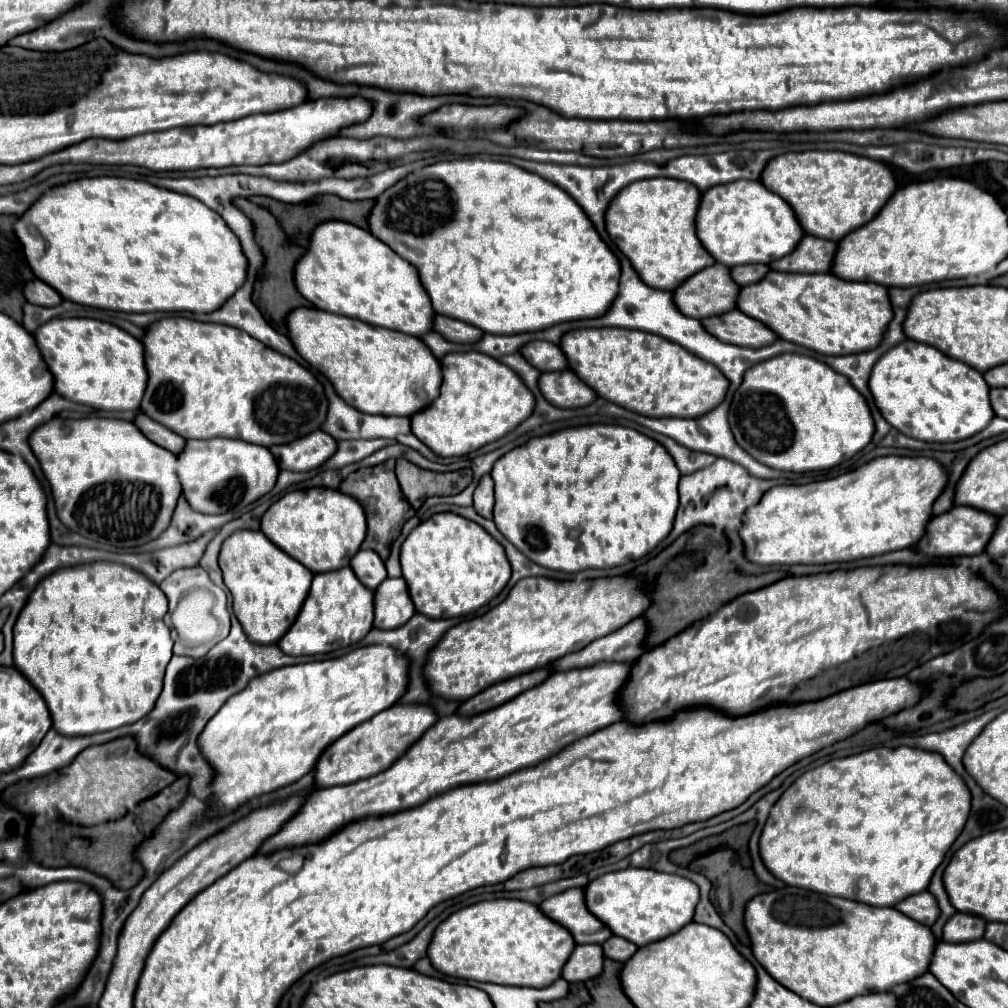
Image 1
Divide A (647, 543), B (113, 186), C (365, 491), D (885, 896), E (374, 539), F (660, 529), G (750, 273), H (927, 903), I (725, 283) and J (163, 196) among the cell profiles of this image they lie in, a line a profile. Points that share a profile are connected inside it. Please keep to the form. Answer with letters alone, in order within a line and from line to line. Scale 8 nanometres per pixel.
A F
B J
C E
D
G
H
I

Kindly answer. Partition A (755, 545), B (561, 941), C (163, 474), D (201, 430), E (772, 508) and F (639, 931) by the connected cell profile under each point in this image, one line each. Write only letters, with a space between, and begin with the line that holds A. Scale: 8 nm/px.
A E
B
C
D
F

